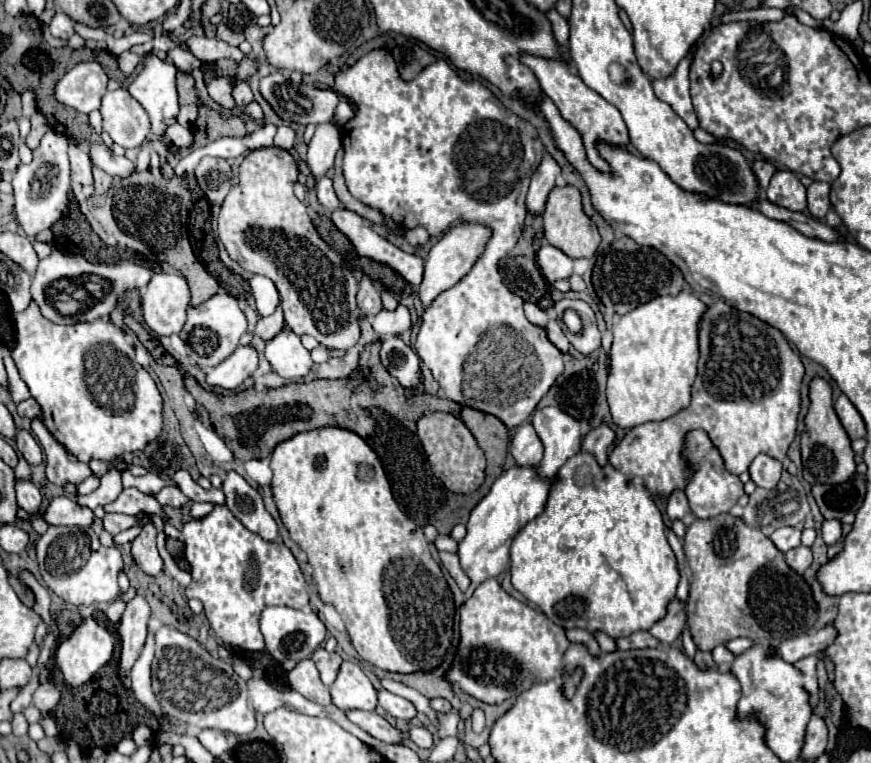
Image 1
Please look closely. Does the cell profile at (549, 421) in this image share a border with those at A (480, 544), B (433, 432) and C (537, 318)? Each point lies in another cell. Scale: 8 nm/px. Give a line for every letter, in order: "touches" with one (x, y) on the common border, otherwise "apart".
A: touches (540, 476)
B: apart
C: apart

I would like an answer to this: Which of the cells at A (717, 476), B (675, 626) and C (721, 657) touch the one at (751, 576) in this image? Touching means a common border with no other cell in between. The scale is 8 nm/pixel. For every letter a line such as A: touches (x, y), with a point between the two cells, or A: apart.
A: touches (712, 516)
B: touches (686, 613)
C: touches (717, 645)

